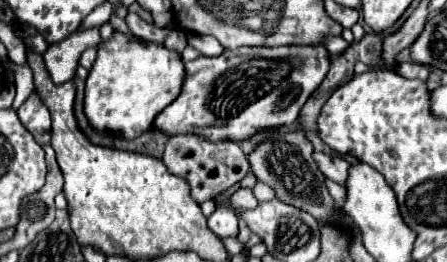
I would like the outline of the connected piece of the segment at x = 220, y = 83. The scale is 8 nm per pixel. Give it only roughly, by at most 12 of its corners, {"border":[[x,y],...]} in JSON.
{"border":[[243,46],[187,62],[167,134],[247,140],[291,126],[325,46]]}

